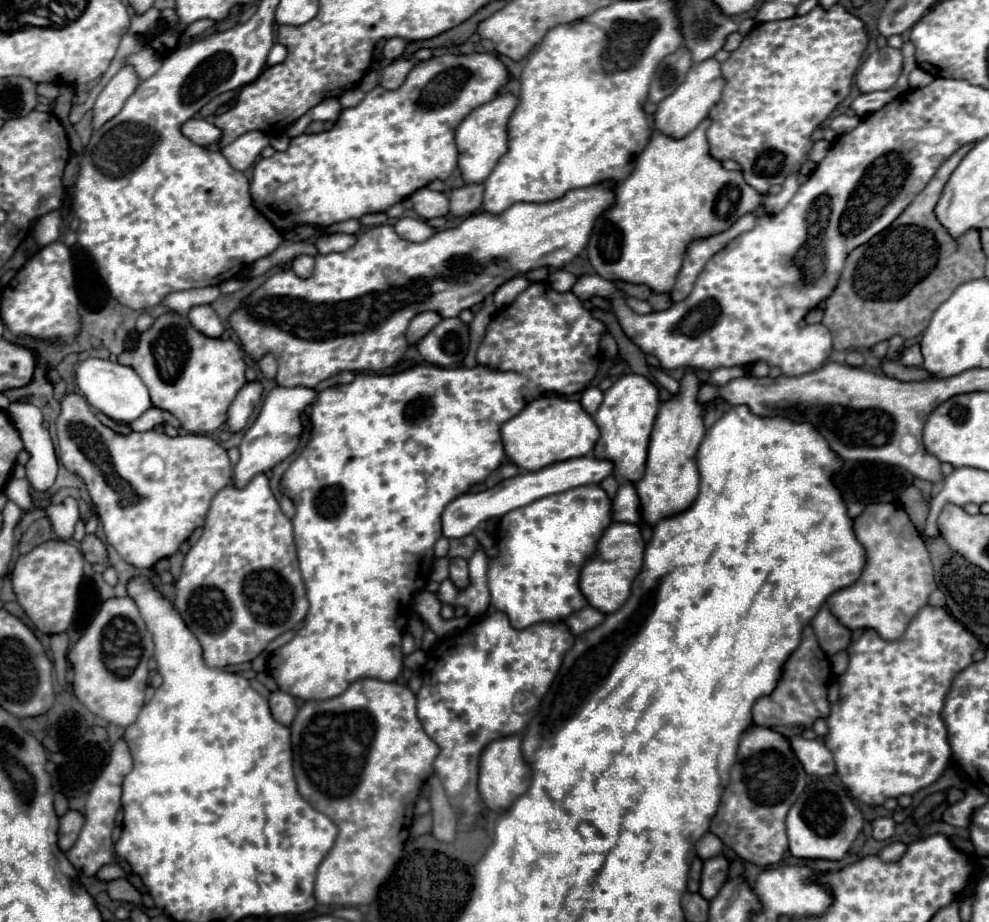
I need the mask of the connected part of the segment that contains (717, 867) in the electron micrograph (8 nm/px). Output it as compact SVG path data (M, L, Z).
M715 856L715 858L709 858L703 862L699 894L705 900L711 900L719 892L719 888L727 880L727 872L725 872L727 868L729 868L729 860L725 856Z

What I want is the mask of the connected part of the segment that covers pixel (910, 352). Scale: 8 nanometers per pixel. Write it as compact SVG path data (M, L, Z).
M911 344L911 346L905 346L899 356L897 356L897 362L905 364L905 366L911 366L911 368L917 368L921 366L923 358L921 358L921 350L919 350L919 344Z

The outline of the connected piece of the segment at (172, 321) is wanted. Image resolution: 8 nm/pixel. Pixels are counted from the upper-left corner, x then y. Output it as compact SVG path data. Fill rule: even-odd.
M165 312L159 318L155 318L153 326L145 332L139 334L137 346L133 350L125 350L117 356L119 364L133 368L139 378L145 382L149 388L149 396L153 400L155 408L171 412L181 426L187 432L193 434L205 434L205 432L215 432L227 422L227 410L235 398L235 394L241 390L241 386L247 382L245 380L245 360L241 354L241 348L237 342L221 340L221 338L207 338L205 334L197 332L193 324L189 324L187 316L181 316L177 312Z

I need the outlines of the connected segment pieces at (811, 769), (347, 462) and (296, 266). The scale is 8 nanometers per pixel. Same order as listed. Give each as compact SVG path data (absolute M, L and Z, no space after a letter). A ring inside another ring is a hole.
M791 736L789 744L793 744L793 752L797 752L797 760L801 760L807 774L823 778L835 772L833 756L821 740L805 740L803 736Z
M415 366L411 370L391 376L357 374L351 384L333 386L319 392L313 404L313 414L311 414L313 428L311 428L309 442L303 448L303 452L291 462L291 466L285 470L281 478L281 492L291 498L297 510L293 518L293 530L295 530L299 566L307 588L309 612L305 618L305 626L297 632L297 636L289 644L277 648L269 655L268 670L279 684L279 690L289 692L291 696L301 700L327 700L345 692L345 688L359 678L377 678L387 682L397 680L403 668L401 636L407 628L407 618L411 614L409 602L413 594L421 590L425 582L421 576L433 564L433 544L441 538L441 512L453 498L465 494L469 486L483 482L505 458L499 430L507 420L511 420L525 408L525 398L521 394L521 388L523 388L523 376L517 372L495 372L485 366L475 366L475 368Z
M299 256L291 262L291 268L297 276L301 278L309 278L313 274L313 266L315 266L315 258L313 256Z

